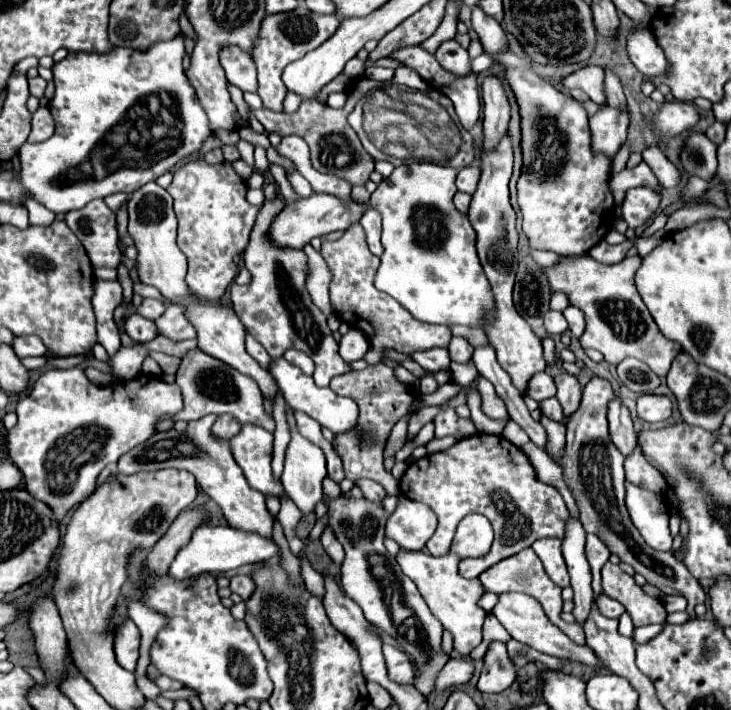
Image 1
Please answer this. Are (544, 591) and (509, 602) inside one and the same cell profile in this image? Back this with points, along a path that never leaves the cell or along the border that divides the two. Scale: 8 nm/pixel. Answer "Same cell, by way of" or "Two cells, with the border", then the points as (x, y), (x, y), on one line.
Two cells, with the border (500, 596), (502, 593), (509, 592), (522, 592), (531, 595), (540, 603), (546, 617), (560, 631), (563, 631), (576, 645), (586, 645)

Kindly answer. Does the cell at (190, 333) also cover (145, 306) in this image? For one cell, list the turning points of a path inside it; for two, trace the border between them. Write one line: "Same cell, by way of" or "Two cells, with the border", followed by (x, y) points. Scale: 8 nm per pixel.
Two cells, with the border (154, 320), (160, 317), (160, 315), (164, 314), (164, 311), (167, 307), (167, 303)

